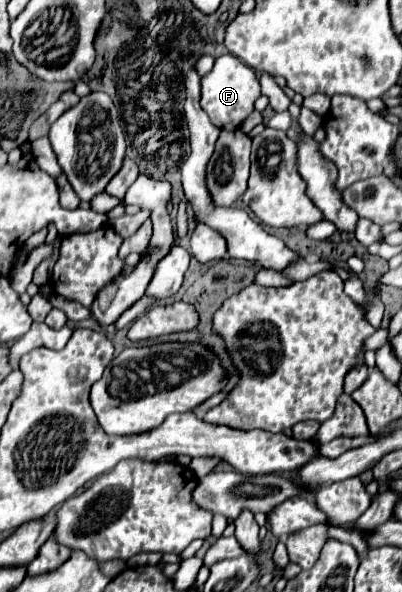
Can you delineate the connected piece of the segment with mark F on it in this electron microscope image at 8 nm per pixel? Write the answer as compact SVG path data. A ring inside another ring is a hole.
M227 53L215 59L213 69L201 79L201 107L207 111L211 123L219 129L239 127L243 119L253 111L253 103L259 97L259 79L251 67L247 67L241 59Z

